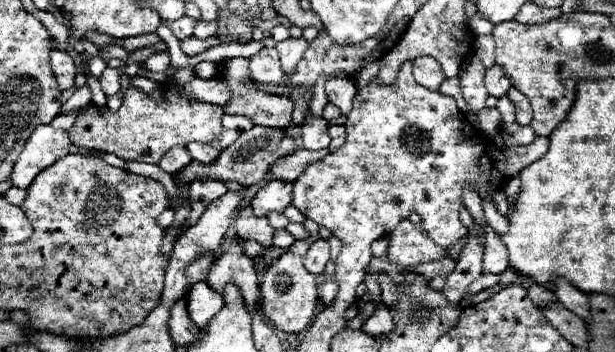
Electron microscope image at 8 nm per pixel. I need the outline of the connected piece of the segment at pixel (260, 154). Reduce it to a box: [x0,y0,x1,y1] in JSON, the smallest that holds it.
[175,127,295,187]

